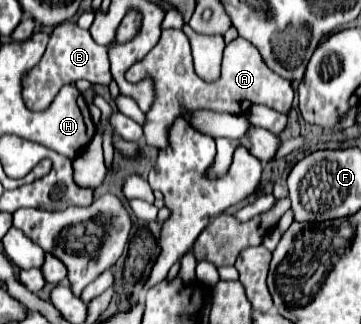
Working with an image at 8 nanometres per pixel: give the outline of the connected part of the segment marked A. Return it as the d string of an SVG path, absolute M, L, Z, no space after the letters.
M164 30L158 44L146 54L146 58L136 62L126 72L128 82L142 82L146 78L150 78L154 84L154 104L146 112L142 128L146 144L156 148L166 146L168 126L176 120L176 114L186 116L188 110L198 110L198 108L208 108L228 114L246 114L254 104L264 104L286 114L292 108L292 100L296 96L292 84L280 78L278 74L272 74L272 70L268 70L268 66L260 58L260 52L244 38L236 38L226 45L220 78L214 82L204 82L194 72L190 40L182 30Z

